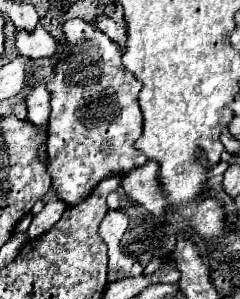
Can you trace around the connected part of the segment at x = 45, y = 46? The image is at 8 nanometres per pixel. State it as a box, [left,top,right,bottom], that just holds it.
[16,24,58,58]

